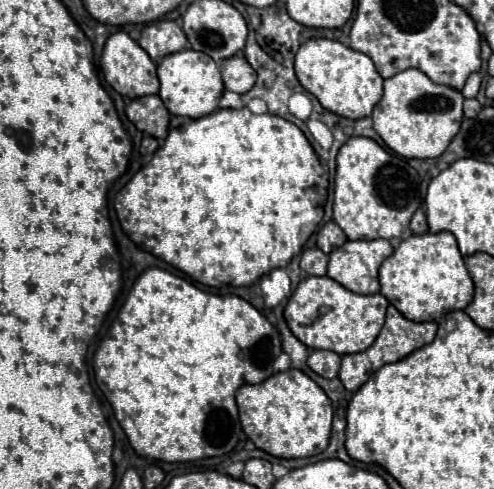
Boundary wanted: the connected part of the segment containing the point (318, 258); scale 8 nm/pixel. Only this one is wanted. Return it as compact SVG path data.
M319 247L305 249L303 255L301 255L301 269L307 275L319 275L319 277L325 275L327 273L327 263L329 263L329 257Z

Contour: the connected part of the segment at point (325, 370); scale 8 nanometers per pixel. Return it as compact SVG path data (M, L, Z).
M319 349L319 351L311 351L309 359L307 359L309 367L325 377L325 379L335 379L337 373L339 373L339 365L341 365L341 357L335 353L335 351L325 351L325 349Z

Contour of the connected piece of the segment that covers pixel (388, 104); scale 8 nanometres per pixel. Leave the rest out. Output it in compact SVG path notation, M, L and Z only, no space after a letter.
M405 69L389 79L383 85L385 93L375 105L371 119L375 131L381 135L385 145L397 155L407 159L429 159L439 157L449 141L457 135L463 119L463 95L461 91L433 83L419 69Z

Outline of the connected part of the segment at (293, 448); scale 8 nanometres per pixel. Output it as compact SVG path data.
M287 369L257 385L243 385L237 391L239 419L245 435L263 451L293 459L319 455L329 445L333 407L325 391L303 371Z

